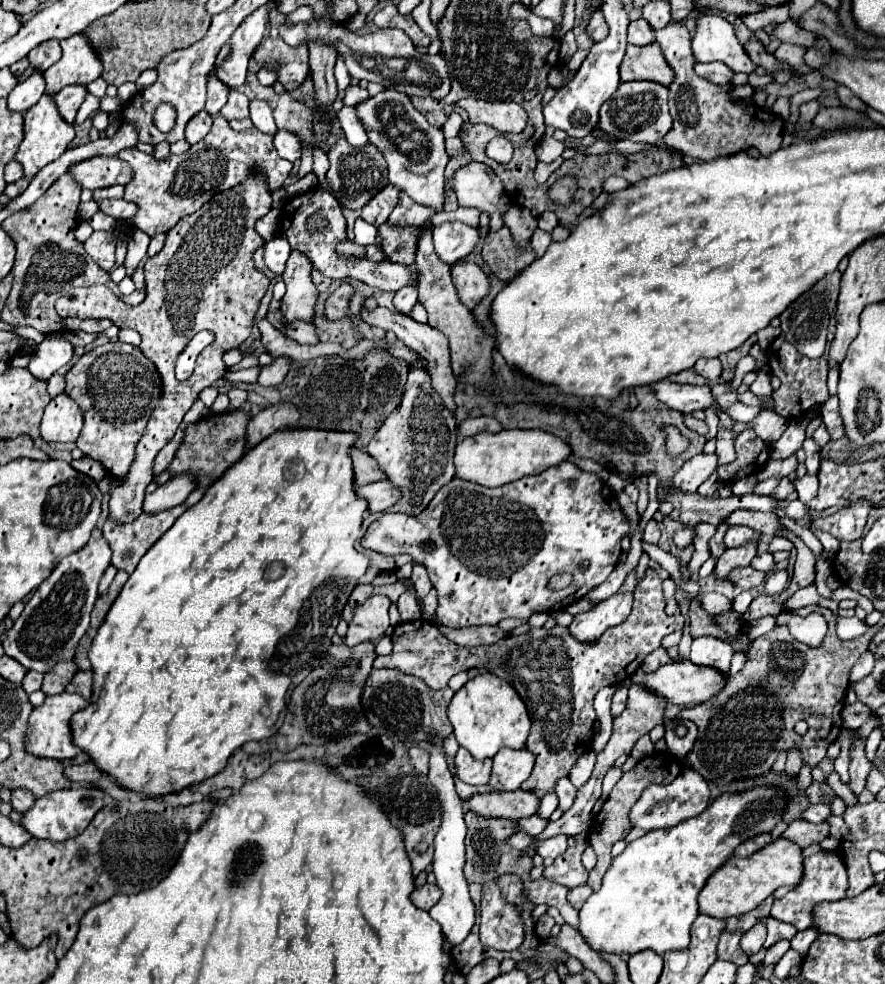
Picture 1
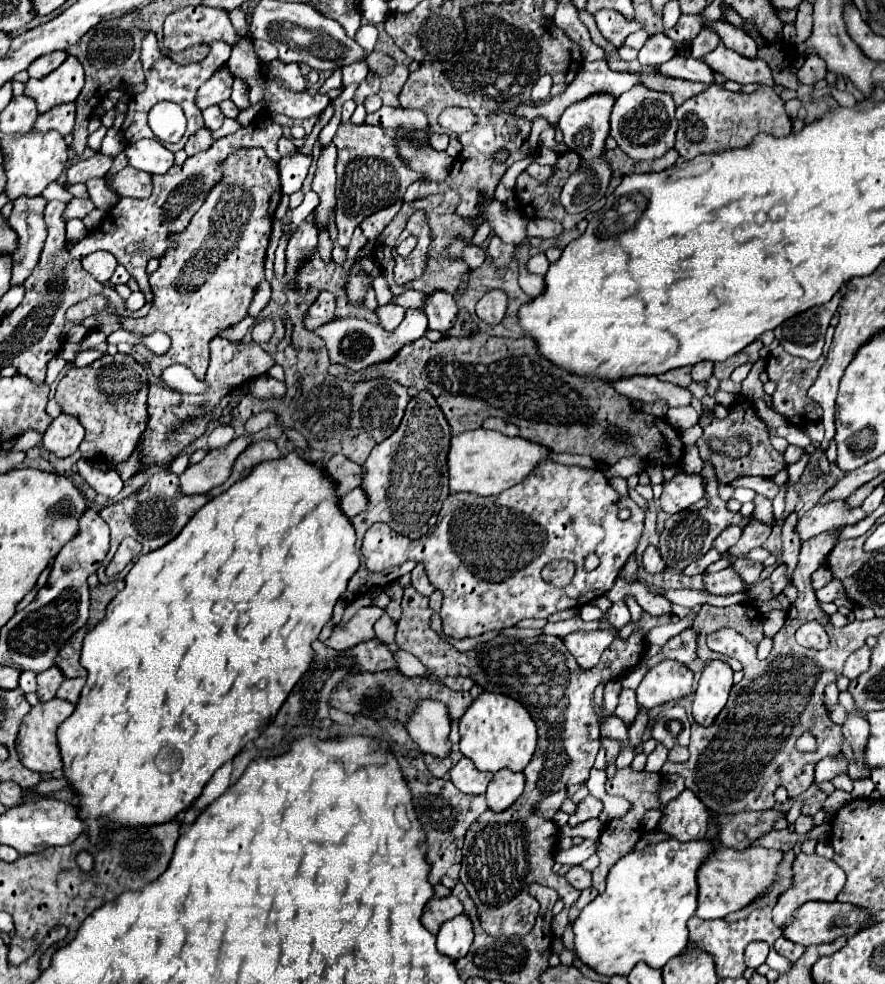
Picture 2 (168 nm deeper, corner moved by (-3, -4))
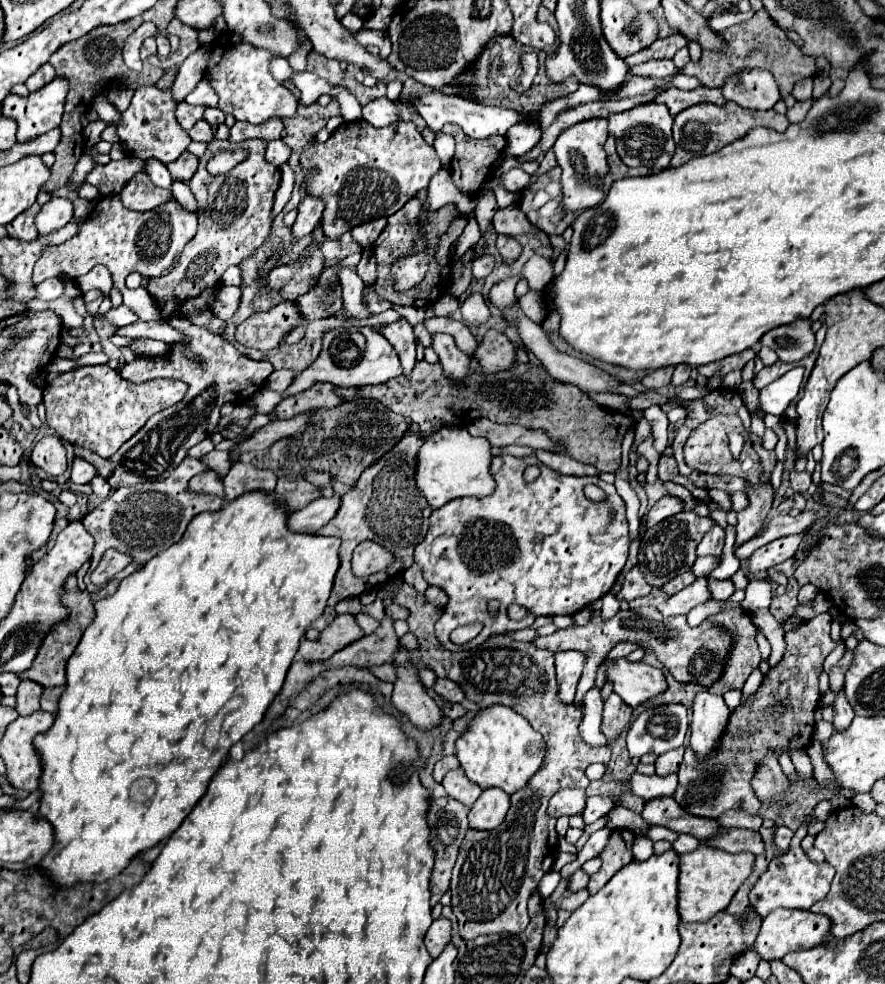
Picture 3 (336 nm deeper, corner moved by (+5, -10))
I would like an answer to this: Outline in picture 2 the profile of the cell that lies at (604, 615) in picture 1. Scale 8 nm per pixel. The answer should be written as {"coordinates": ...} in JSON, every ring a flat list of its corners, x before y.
{"coordinates":[[592,630,586,634,574,632,564,638,564,644,570,650,570,654,576,658,578,666,582,670,590,670,598,664,602,652,612,644,612,640,614,634,610,630]]}

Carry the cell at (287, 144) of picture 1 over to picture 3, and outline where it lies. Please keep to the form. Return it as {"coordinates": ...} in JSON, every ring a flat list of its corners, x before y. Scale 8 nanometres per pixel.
{"coordinates":[[274,140,266,148,266,160,274,166,282,166,290,158,290,148,284,144,284,140]]}

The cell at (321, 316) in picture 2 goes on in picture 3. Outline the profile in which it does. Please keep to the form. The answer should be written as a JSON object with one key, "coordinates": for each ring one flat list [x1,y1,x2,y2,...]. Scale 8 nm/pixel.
{"coordinates":[[282,302,268,312,256,312,236,328,236,340,248,348,272,350,280,346,290,330,302,320,296,302]]}

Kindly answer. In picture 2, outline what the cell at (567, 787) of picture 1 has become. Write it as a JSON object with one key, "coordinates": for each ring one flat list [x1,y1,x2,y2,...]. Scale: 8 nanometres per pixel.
{"coordinates":[[588,796,578,804,578,810,576,810,574,816,570,816,568,824,578,826,578,824,582,824,582,822,586,822,590,818,596,818,600,812,602,812,602,802,598,798,594,798,594,796]]}

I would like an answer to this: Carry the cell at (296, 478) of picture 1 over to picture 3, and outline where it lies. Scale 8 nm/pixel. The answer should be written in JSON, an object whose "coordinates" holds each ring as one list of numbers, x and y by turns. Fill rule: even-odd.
{"coordinates":[[248,492,236,500,224,504,216,512,200,512,184,540,180,544,164,550,156,560,150,560,140,570,126,576,116,594,96,602,96,618,86,628,76,652,70,656,66,666,66,692,60,696,60,708,56,714,56,724,46,732,36,736,36,748,44,756,44,780,40,780,42,804,38,816,44,816,52,826,56,826,56,848,48,852,48,858,40,862,44,872,52,872,60,884,76,884,76,880,108,880,128,866,136,852,156,846,160,840,170,836,182,820,192,812,196,802,206,792,212,776,220,770,228,758,228,750,244,734,248,734,264,718,266,708,280,692,286,672,298,652,300,640,304,638,310,624,324,612,326,600,330,598,336,572,340,568,340,538,336,536,318,536,318,534,300,534,288,528,288,516,284,504,276,502,268,492],[234,696,244,696,244,704,238,710,232,710,224,716,220,740,214,748,204,746,204,732,208,722,220,712,220,708]]}

